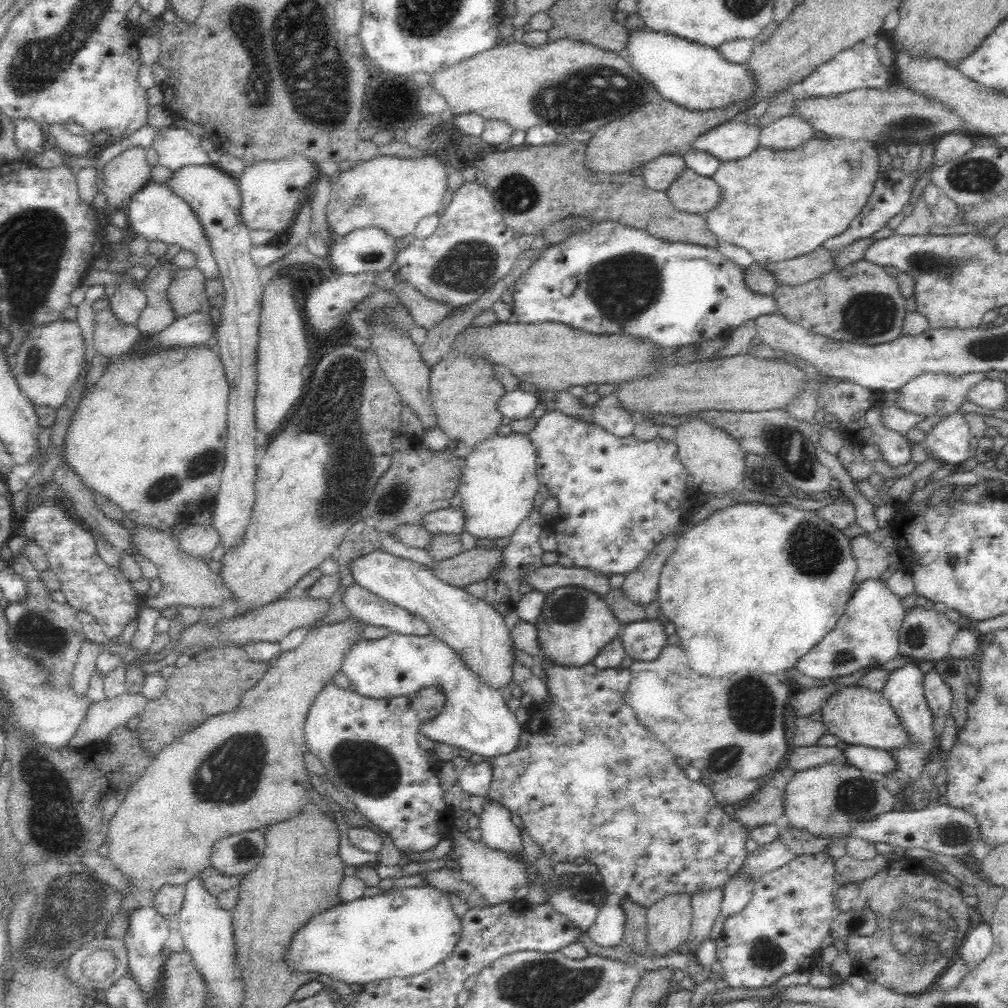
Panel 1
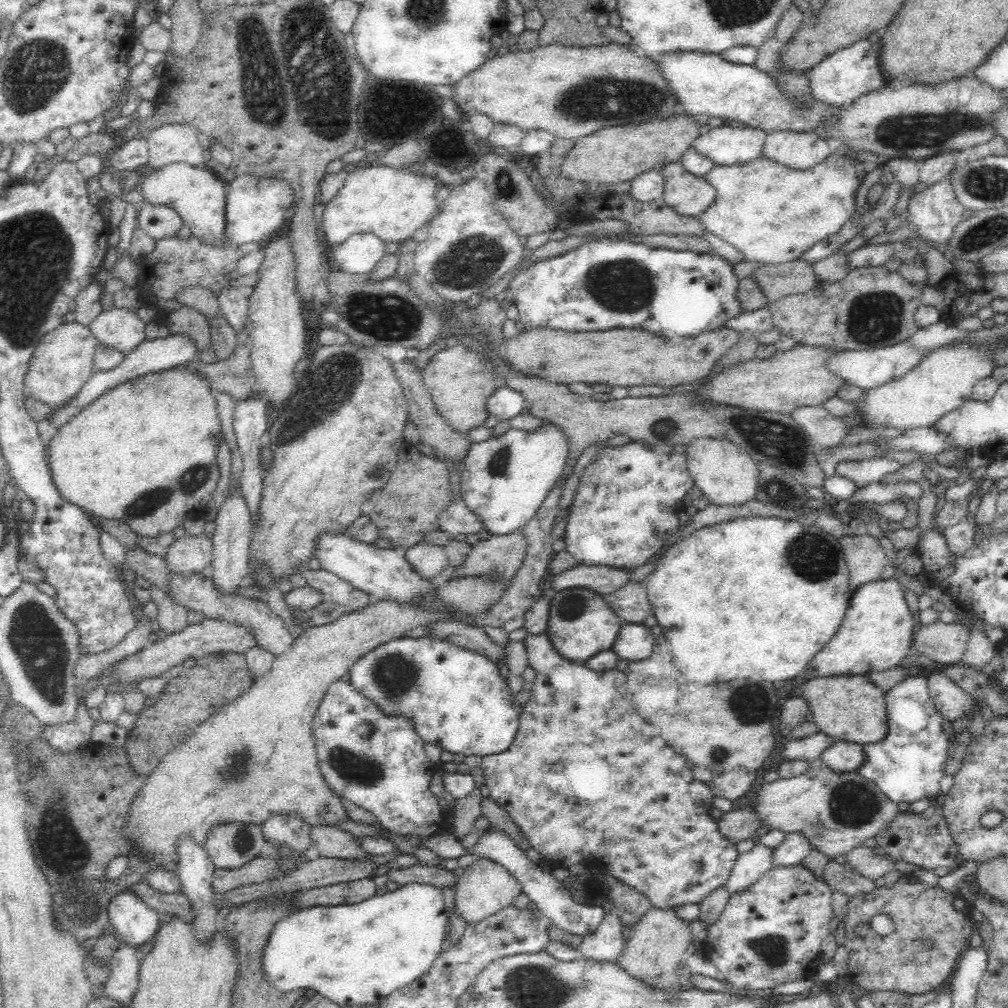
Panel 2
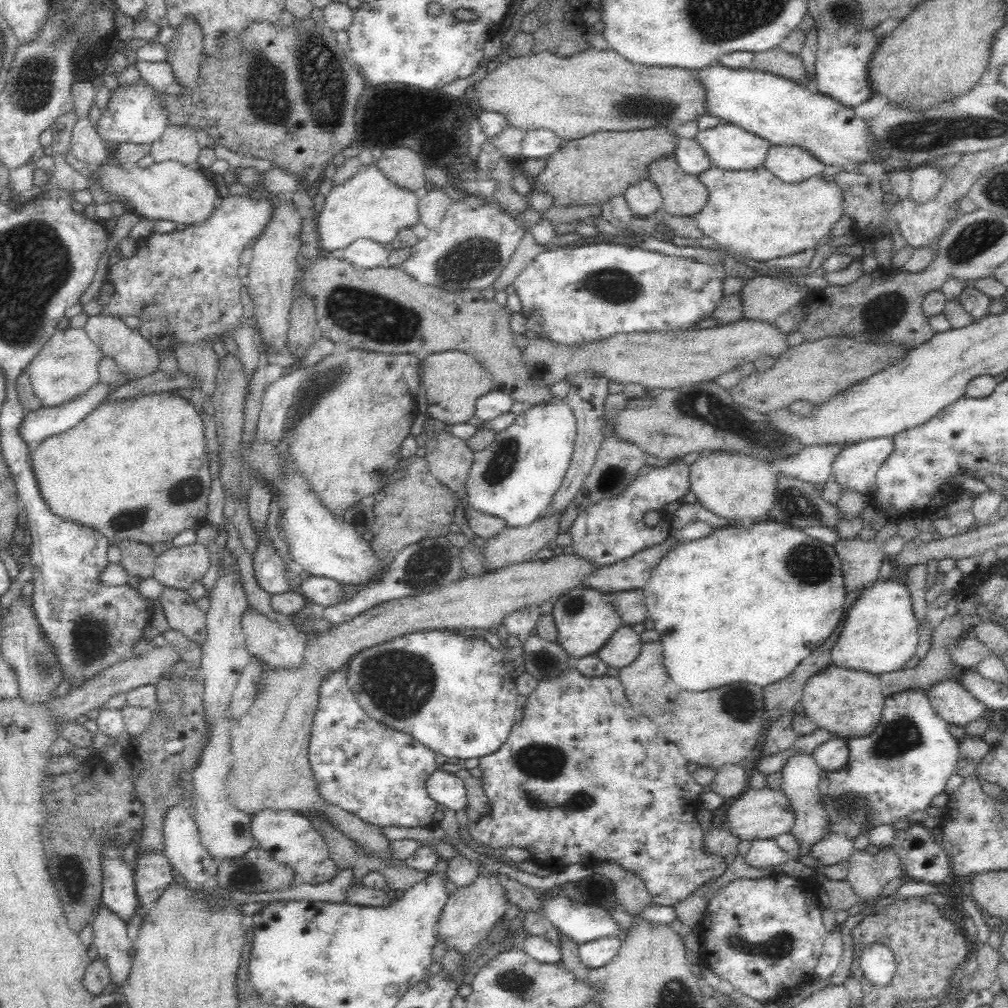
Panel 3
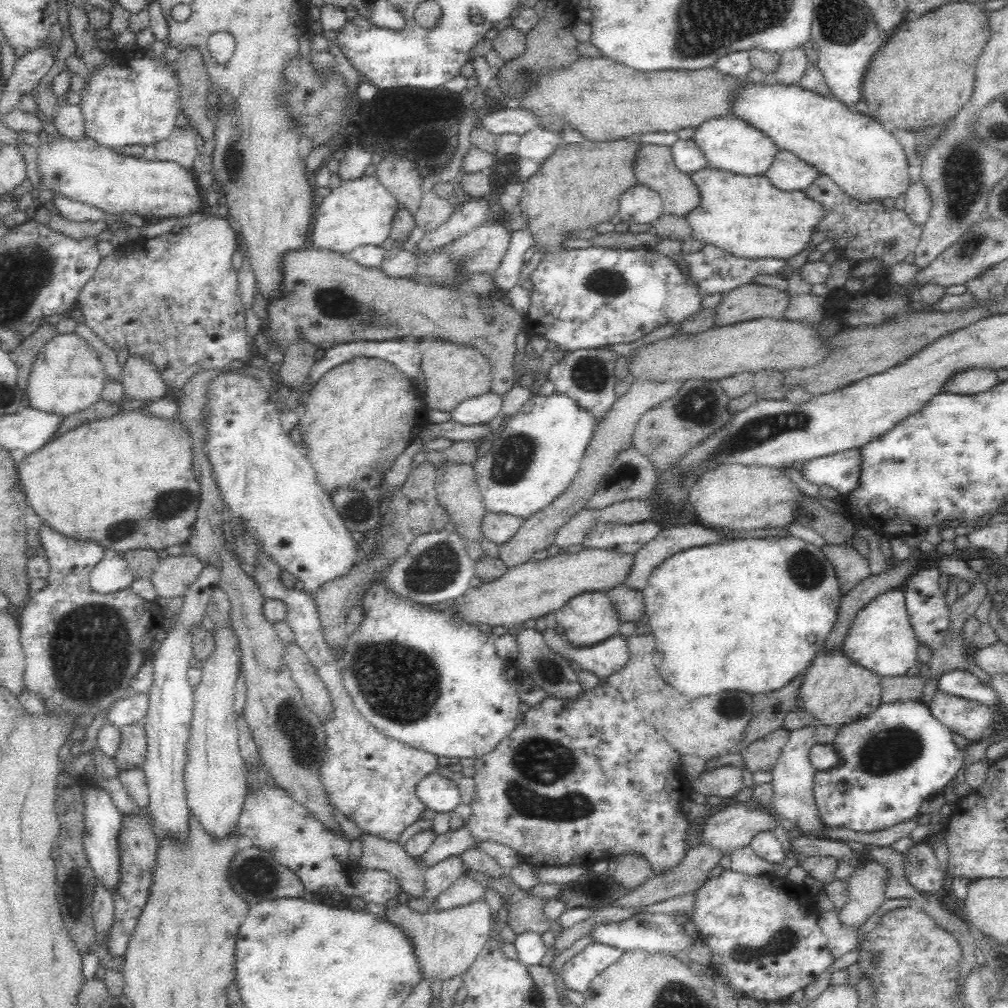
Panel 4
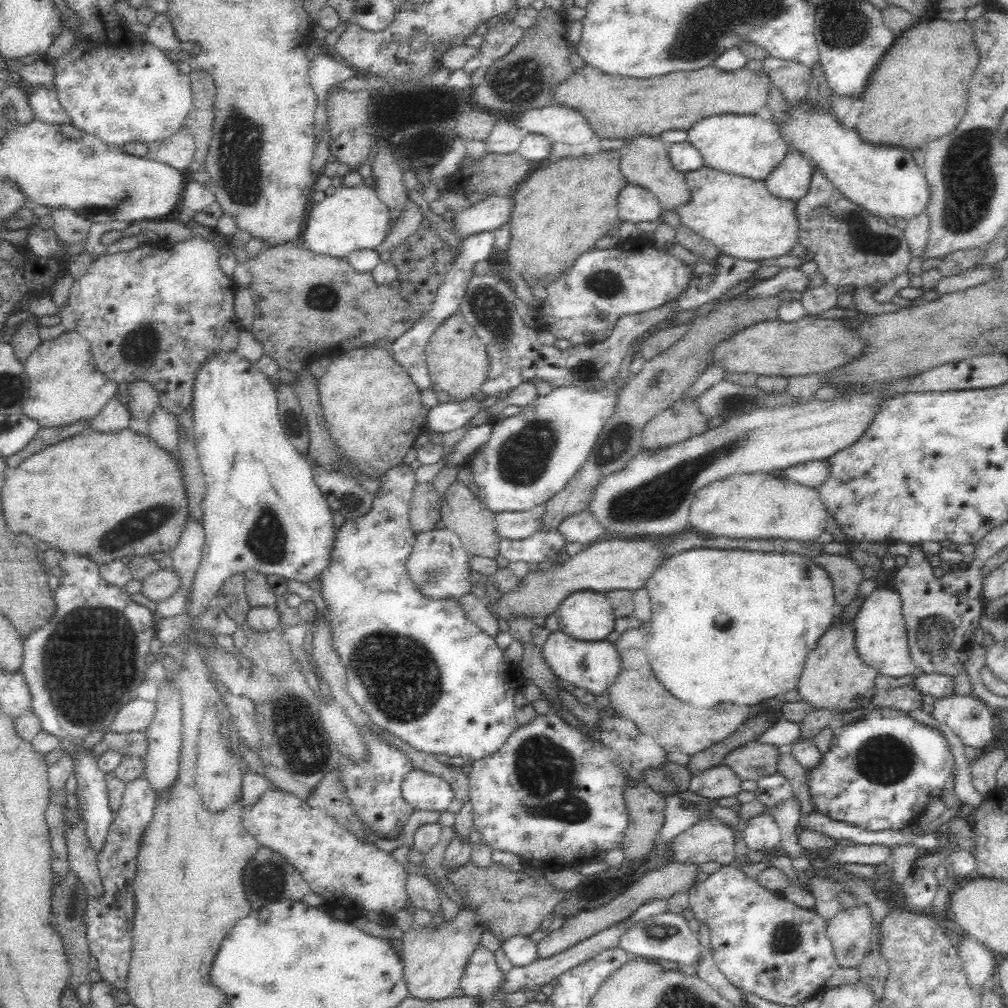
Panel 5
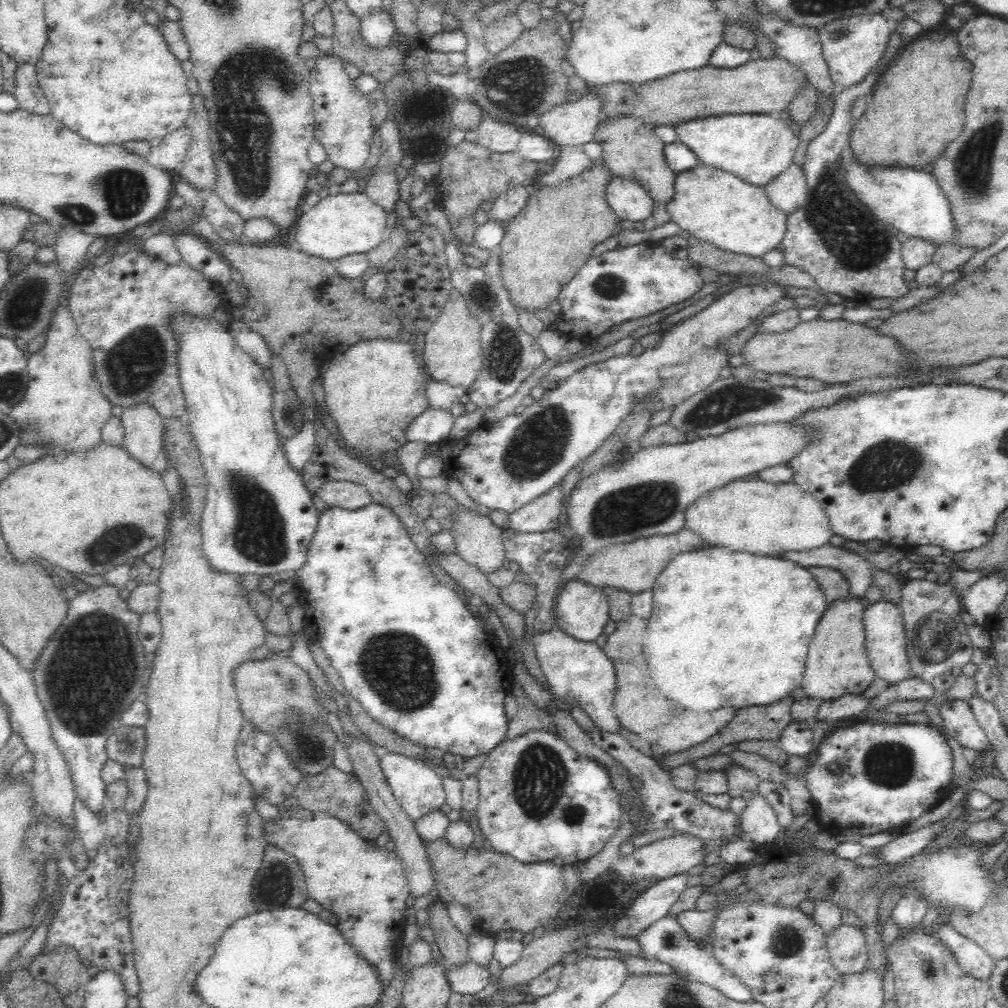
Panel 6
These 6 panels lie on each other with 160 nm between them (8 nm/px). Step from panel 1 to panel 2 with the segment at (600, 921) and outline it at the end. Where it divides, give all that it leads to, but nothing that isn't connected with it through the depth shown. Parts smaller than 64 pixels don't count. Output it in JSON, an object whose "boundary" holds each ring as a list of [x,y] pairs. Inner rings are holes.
{"boundary":[[[615,911],[607,913],[600,926],[584,936],[579,951],[581,958],[614,963],[624,948],[623,922]]]}

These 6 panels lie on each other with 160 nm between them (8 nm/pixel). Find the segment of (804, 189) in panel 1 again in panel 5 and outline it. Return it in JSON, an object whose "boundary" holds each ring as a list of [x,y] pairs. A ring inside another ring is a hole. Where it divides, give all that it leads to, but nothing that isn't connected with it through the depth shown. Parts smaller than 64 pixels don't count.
{"boundary":[[[706,165],[683,176],[690,199],[674,211],[682,225],[714,244],[722,254],[747,261],[775,259],[789,253],[798,244],[795,202],[770,195],[765,180],[751,180]]]}

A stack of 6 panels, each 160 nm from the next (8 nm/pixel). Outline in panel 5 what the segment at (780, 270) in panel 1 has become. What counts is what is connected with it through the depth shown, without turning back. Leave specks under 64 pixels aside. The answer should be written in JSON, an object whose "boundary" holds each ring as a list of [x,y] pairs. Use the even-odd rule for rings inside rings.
{"boundary":[[[778,295],[750,300],[734,297],[716,306],[708,316],[696,319],[696,322],[690,325],[688,332],[676,344],[649,358],[640,372],[629,377],[625,387],[621,390],[614,414],[602,429],[588,460],[568,480],[560,492],[547,500],[541,528],[557,528],[559,522],[562,522],[566,516],[584,511],[586,504],[590,502],[592,488],[604,476],[624,468],[634,456],[643,450],[641,434],[646,423],[663,410],[670,408],[673,402],[681,398],[684,390],[700,378],[711,362],[713,348],[743,328],[778,319],[780,303]]]}

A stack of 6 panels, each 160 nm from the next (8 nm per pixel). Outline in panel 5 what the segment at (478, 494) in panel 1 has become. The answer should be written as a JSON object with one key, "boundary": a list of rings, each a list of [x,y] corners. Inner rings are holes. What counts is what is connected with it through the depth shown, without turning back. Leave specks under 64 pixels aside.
{"boundary":[[[616,374],[616,378],[598,388],[586,388],[585,385],[555,387],[545,396],[537,396],[521,411],[509,417],[499,416],[490,424],[492,431],[488,441],[477,448],[469,456],[465,464],[470,467],[472,481],[476,484],[481,501],[493,513],[520,512],[534,508],[536,504],[546,502],[554,494],[560,492],[568,480],[588,460],[602,429],[613,416],[621,390],[626,380]]]}

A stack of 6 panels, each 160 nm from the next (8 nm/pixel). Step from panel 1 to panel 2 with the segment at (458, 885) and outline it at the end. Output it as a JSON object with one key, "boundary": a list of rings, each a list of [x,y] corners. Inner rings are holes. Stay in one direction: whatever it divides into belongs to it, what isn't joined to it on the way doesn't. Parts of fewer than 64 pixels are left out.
{"boundary":[[[416,864],[408,868],[388,868],[386,876],[398,887],[408,883],[420,883],[431,884],[439,889],[443,886],[450,886],[450,884],[456,885],[457,879],[452,871],[425,864]]]}

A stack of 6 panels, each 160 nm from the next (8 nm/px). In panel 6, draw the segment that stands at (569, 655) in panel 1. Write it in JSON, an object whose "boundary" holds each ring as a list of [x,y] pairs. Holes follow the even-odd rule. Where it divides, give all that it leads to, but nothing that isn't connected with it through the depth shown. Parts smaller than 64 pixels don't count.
{"boundary":[[[579,578],[568,580],[558,598],[555,598],[555,626],[576,640],[592,642],[602,634],[604,624],[609,620],[608,603],[606,595],[596,586],[592,586]]]}

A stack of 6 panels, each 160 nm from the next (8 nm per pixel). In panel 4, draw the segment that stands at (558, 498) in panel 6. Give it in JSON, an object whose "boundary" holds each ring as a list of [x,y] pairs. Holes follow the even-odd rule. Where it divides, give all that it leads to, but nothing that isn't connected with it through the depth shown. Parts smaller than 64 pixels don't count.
{"boundary":[[[487,512],[482,519],[482,532],[488,540],[502,545],[520,530],[524,521],[513,514]]]}

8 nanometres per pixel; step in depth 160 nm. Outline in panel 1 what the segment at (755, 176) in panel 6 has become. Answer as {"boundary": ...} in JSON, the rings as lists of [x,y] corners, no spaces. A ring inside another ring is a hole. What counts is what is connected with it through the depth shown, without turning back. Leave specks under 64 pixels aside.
{"boundary":[[[741,117],[734,118],[703,132],[691,146],[721,162],[746,158],[759,147],[762,129],[758,124],[748,125]]]}

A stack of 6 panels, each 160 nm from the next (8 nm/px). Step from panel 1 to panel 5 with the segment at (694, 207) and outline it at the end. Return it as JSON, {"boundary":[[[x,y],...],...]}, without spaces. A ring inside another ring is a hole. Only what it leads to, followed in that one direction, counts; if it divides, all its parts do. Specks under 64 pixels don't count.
{"boundary":[[[647,134],[624,138],[624,142],[624,146],[620,149],[618,166],[622,176],[626,177],[627,183],[646,188],[646,191],[652,192],[659,201],[660,207],[666,211],[672,211],[690,199],[685,177],[670,162],[669,144]]]}

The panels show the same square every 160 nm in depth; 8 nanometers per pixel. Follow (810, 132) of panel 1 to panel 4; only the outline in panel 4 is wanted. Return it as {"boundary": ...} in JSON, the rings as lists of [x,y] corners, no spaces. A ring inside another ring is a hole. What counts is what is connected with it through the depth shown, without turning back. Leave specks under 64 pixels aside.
{"boundary":[[[778,151],[765,176],[774,188],[782,192],[804,191],[820,178],[816,167],[790,151]]]}

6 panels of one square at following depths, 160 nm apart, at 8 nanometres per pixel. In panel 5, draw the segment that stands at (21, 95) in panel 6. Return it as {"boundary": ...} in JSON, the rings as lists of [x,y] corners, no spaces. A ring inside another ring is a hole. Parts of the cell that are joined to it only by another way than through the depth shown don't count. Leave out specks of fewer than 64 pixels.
{"boundary":[[[34,87],[32,92],[28,91],[27,99],[34,118],[46,121],[48,124],[70,124],[70,117],[62,110],[54,90]]]}

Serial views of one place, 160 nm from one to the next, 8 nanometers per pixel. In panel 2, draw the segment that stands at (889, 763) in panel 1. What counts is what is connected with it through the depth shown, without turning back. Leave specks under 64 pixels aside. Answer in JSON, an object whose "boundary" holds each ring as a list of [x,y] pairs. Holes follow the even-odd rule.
{"boundary":[[[834,741],[830,744],[819,758],[822,759],[824,766],[837,773],[852,772],[858,770],[858,766],[864,760],[862,745],[848,741]]]}

